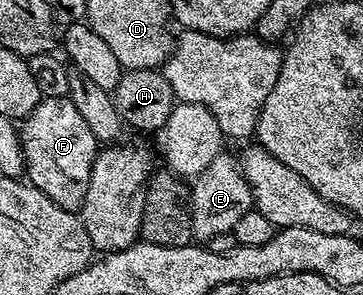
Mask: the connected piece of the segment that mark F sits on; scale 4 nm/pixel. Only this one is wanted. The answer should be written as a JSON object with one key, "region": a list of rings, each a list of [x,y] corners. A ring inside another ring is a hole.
{"region":[[[64,95],[49,96],[37,103],[30,116],[25,117],[19,128],[21,157],[24,175],[51,202],[69,212],[77,212],[87,194],[87,182],[91,178],[91,166],[99,151],[99,142],[91,134],[91,126],[83,120],[83,114]]]}

